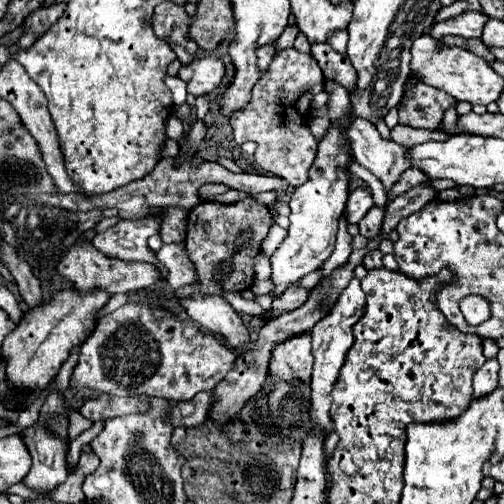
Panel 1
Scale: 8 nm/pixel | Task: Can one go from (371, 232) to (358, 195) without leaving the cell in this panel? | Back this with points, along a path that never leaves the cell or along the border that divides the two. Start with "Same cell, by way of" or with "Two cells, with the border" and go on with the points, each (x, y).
Two cells, with the border (357, 224), (363, 219), (363, 216), (366, 216), (367, 212), (374, 206)

